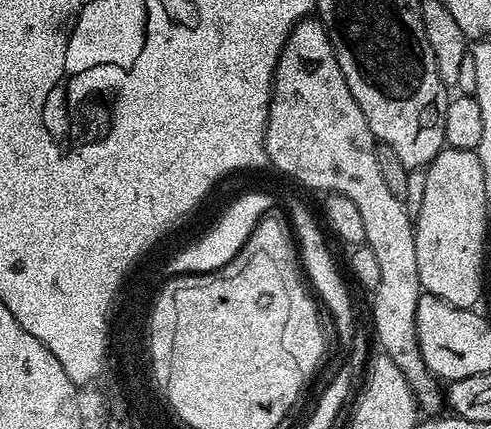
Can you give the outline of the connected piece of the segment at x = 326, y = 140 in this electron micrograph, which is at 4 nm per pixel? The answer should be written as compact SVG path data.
M316 17L299 20L289 35L286 61L296 64L296 72L292 75L292 85L275 84L271 88L269 117L266 120L265 151L269 164L280 169L288 176L296 179L310 189L320 189L322 193L338 194L348 197L360 212L364 221L366 234L365 246L372 249L376 262L380 265L380 285L373 288L374 295L374 335L378 338L381 350L398 367L399 373L406 380L414 402L423 412L438 413L444 407L444 391L439 380L430 374L424 365L424 357L418 348L414 314L418 304L420 288L418 270L416 269L416 241L414 240L414 224L405 212L403 200L393 195L381 176L377 155L377 142L371 133L367 121L352 97L343 71L335 59L334 46L327 35L326 27Z

